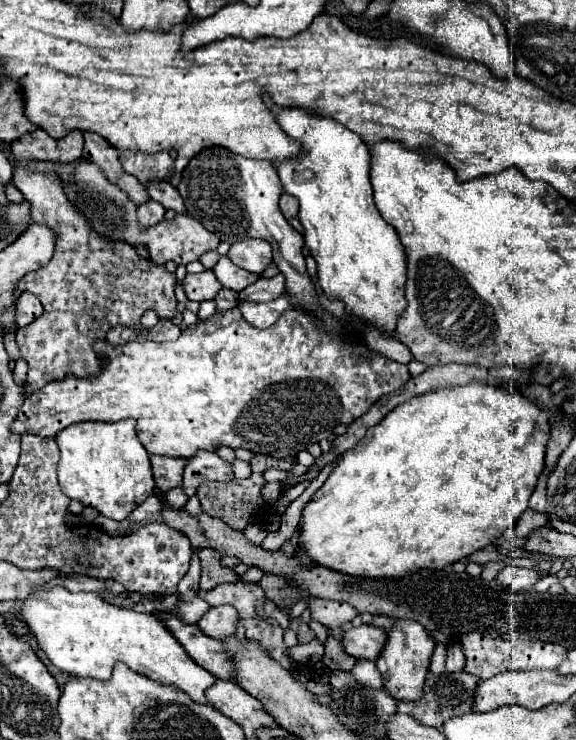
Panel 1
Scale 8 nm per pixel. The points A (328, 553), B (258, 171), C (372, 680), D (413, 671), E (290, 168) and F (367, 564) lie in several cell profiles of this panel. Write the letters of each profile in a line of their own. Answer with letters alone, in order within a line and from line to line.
A F
B
C
D
E

